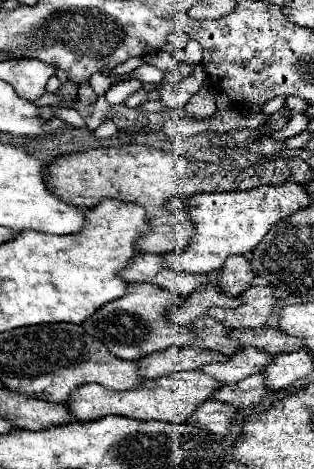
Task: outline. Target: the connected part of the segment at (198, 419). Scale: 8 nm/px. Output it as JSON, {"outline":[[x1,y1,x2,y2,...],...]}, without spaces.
{"outline":[[206,400,204,404,198,406,198,410,192,412,188,422,204,428,206,432,224,436,224,434,228,434,228,428,230,428,230,416,236,412,238,412,238,408,226,406,218,400]]}

